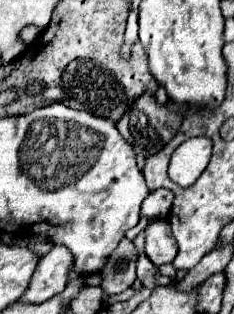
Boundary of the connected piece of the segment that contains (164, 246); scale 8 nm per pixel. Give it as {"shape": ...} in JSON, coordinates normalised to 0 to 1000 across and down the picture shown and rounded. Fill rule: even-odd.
{"shape":[[[714,701],[637,707],[620,739],[628,739],[628,764],[620,764],[628,822],[662,847],[739,834],[756,815],[756,771],[731,752],[731,720],[714,713]]]}

